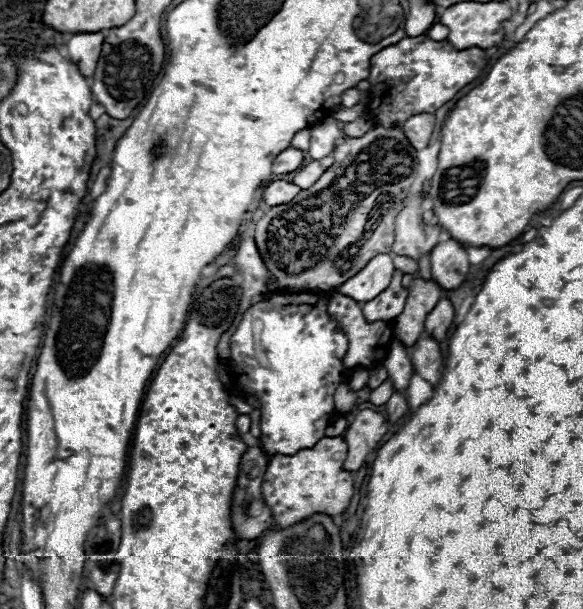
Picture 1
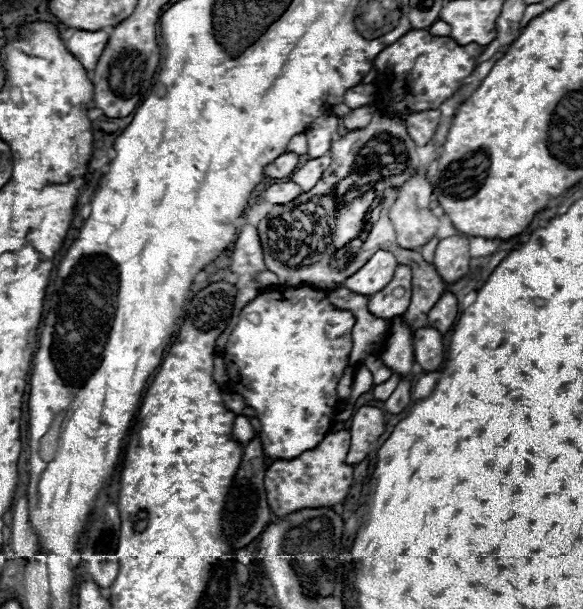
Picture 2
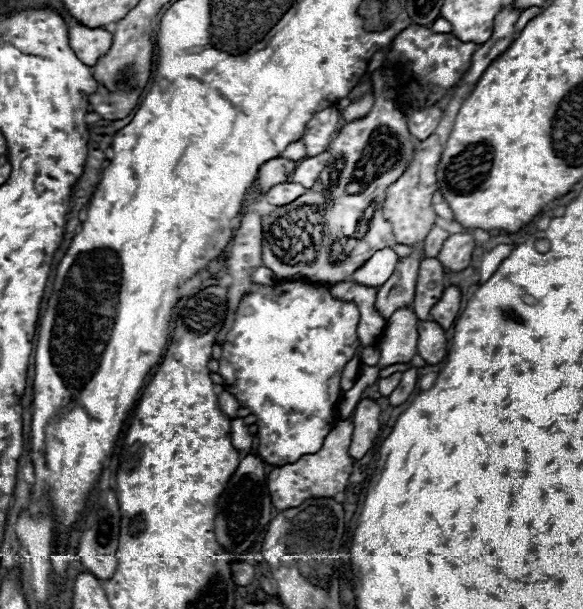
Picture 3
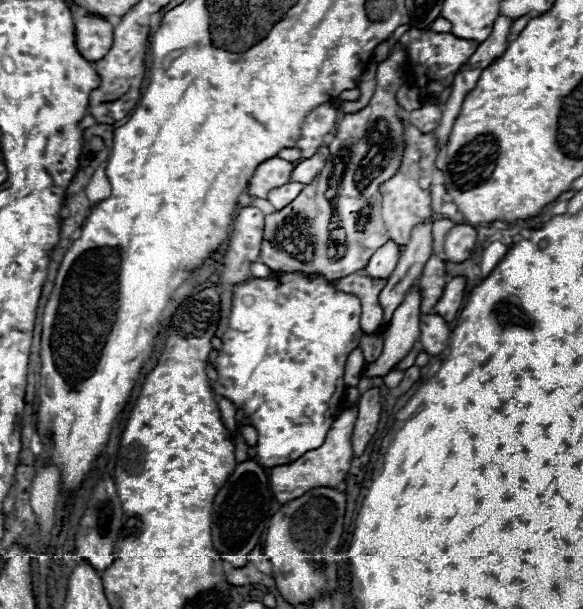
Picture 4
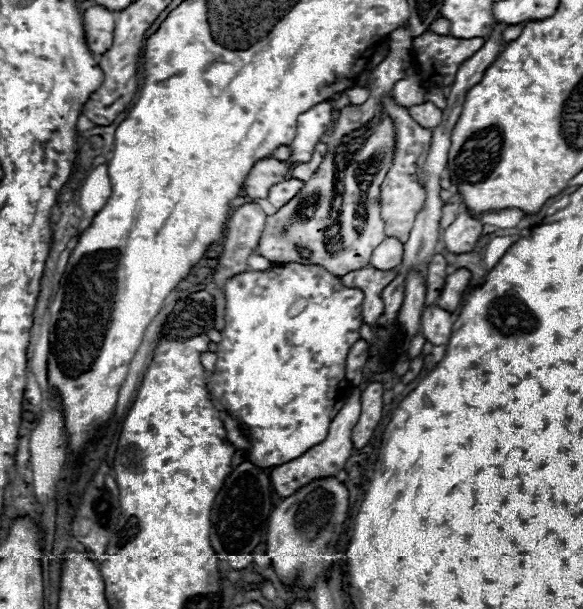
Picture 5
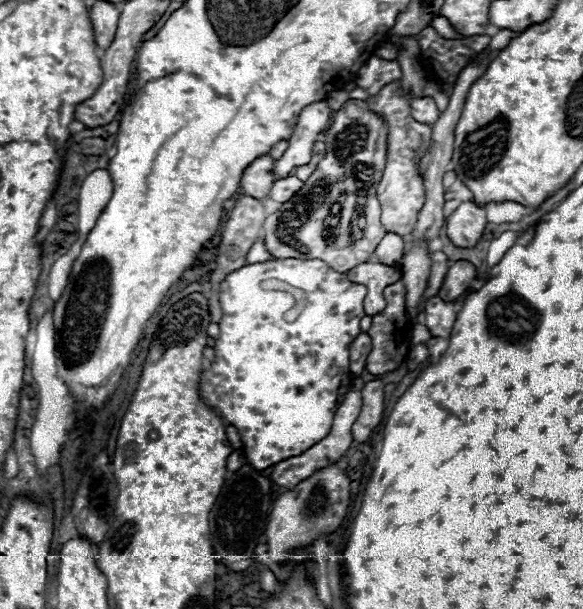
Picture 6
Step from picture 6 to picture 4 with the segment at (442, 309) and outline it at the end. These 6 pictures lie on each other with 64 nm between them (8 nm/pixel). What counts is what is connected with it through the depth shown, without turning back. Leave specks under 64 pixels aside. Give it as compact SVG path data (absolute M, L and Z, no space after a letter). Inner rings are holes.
M428 314L420 318L420 346L430 356L440 356L446 350L446 340L450 336L450 328L438 314Z

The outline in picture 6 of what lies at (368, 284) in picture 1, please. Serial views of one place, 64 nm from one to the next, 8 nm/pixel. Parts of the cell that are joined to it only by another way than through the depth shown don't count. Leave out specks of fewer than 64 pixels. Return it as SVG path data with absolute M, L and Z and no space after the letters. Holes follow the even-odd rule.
M386 234L382 238L382 242L376 246L374 250L374 258L380 262L380 264L388 264L388 266L394 266L402 260L404 256L404 240L396 234Z

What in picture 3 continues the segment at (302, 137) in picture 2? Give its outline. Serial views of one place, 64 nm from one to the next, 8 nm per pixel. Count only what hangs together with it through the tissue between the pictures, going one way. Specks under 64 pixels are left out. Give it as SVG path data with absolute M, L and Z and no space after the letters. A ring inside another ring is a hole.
M300 138L300 140L296 140L296 142L292 142L284 152L282 152L282 156L284 158L292 158L292 160L300 160L300 158L304 158L306 156L306 146L304 146L304 140Z

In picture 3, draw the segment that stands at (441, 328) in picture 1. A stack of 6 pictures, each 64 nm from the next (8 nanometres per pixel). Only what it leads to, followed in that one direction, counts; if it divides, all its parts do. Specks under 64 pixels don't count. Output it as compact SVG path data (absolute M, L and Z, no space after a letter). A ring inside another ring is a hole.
M448 286L442 294L442 298L432 306L430 320L438 322L442 330L448 330L460 312L460 290L456 286Z

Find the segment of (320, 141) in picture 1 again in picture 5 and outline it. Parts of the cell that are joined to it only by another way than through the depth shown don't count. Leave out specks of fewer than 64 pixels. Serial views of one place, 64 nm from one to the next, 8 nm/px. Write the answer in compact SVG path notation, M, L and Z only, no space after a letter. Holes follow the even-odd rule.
M316 104L300 116L296 128L296 140L290 144L292 158L288 162L308 162L320 138L334 126L334 108L332 104Z

